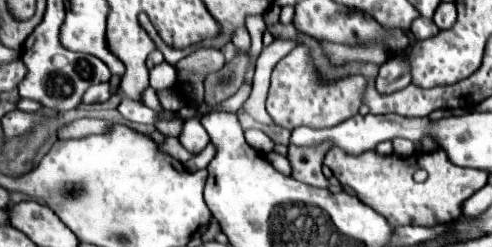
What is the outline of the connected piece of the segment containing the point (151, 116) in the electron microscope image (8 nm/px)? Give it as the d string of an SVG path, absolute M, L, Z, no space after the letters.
M122 98L118 112L130 122L142 122L142 124L156 124L158 122L156 110L144 106L142 102L134 102L132 98Z

